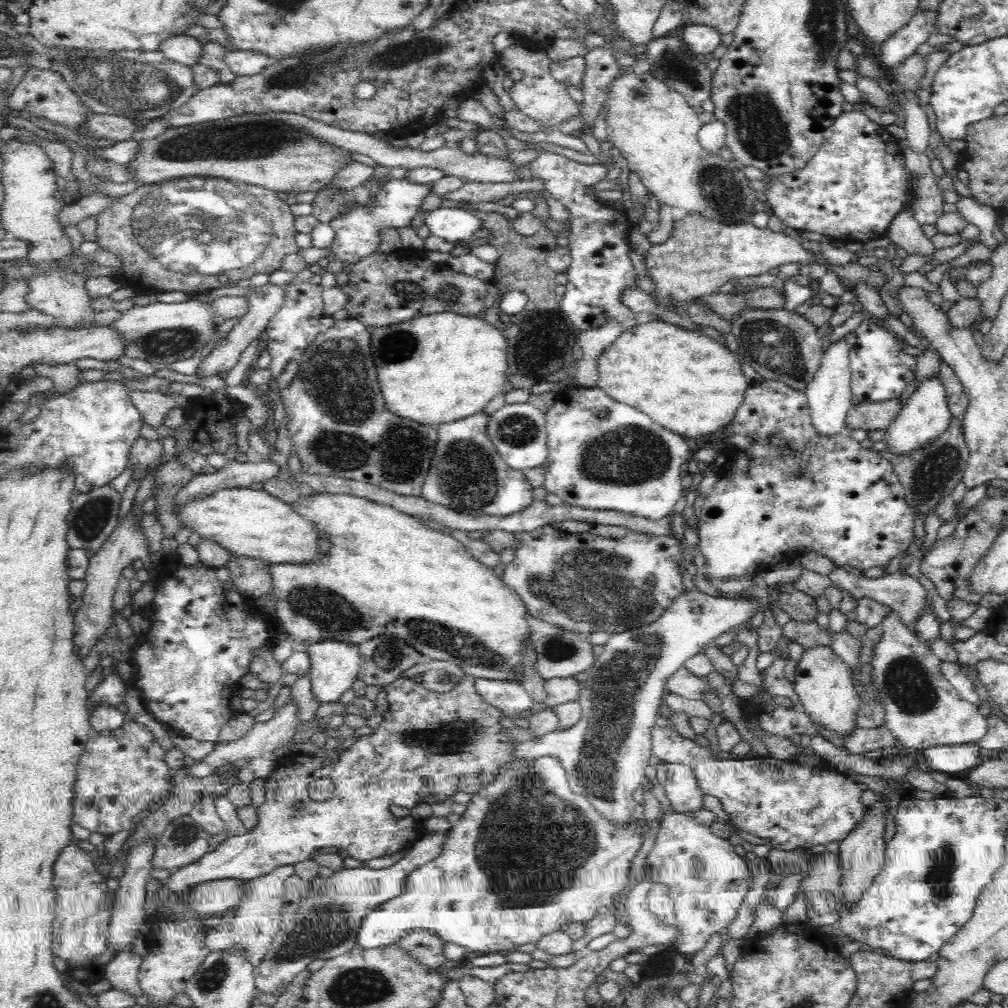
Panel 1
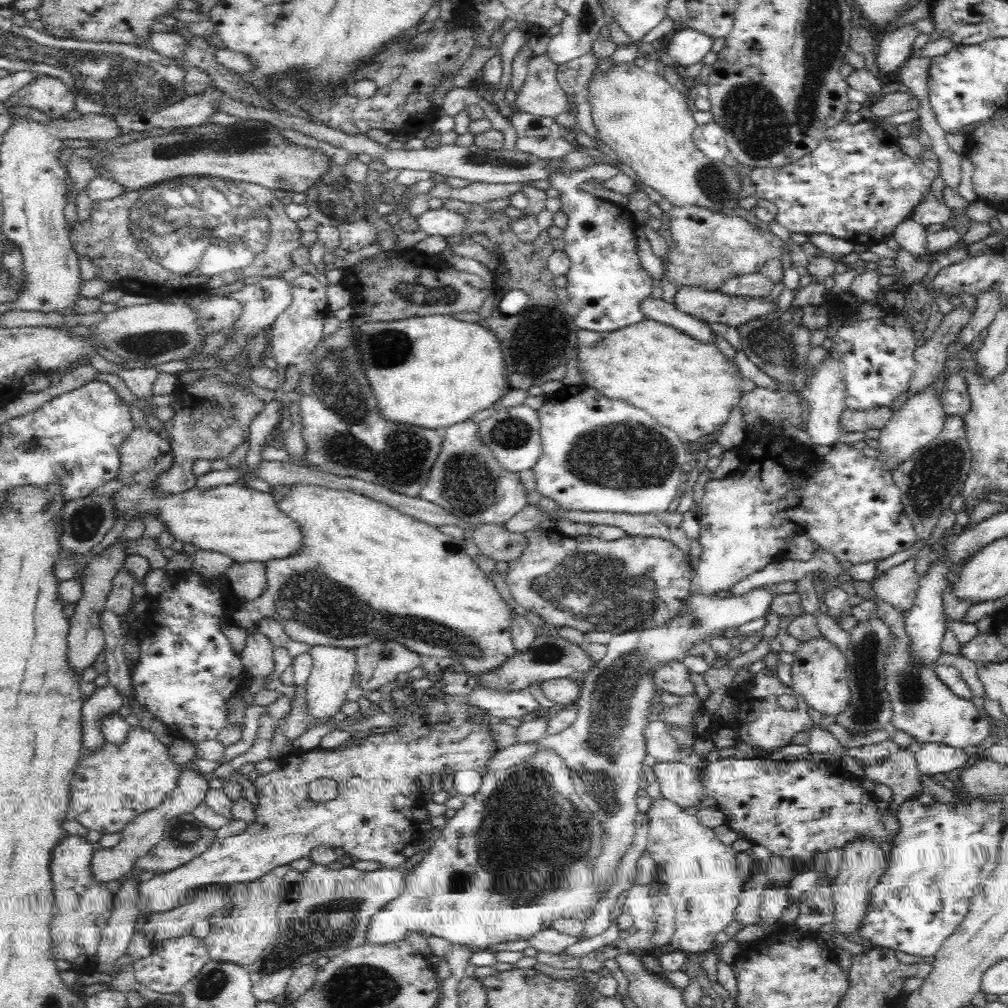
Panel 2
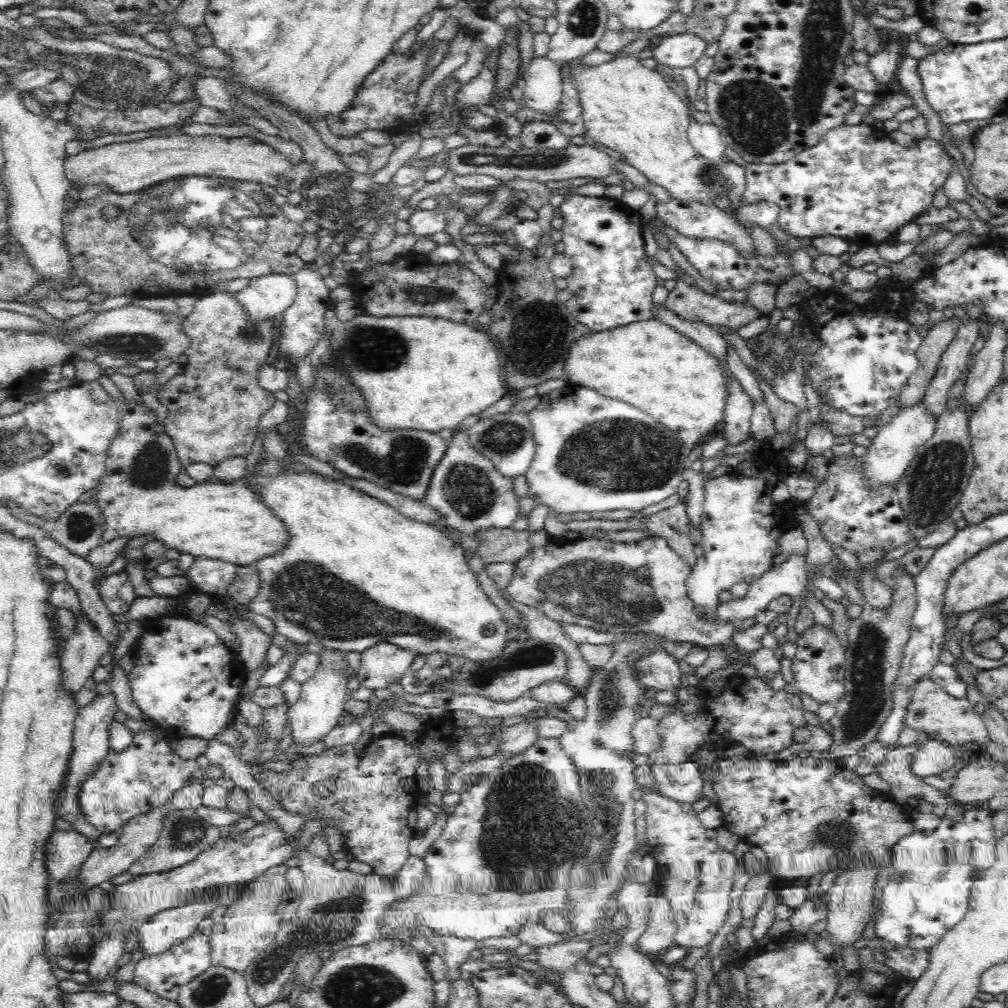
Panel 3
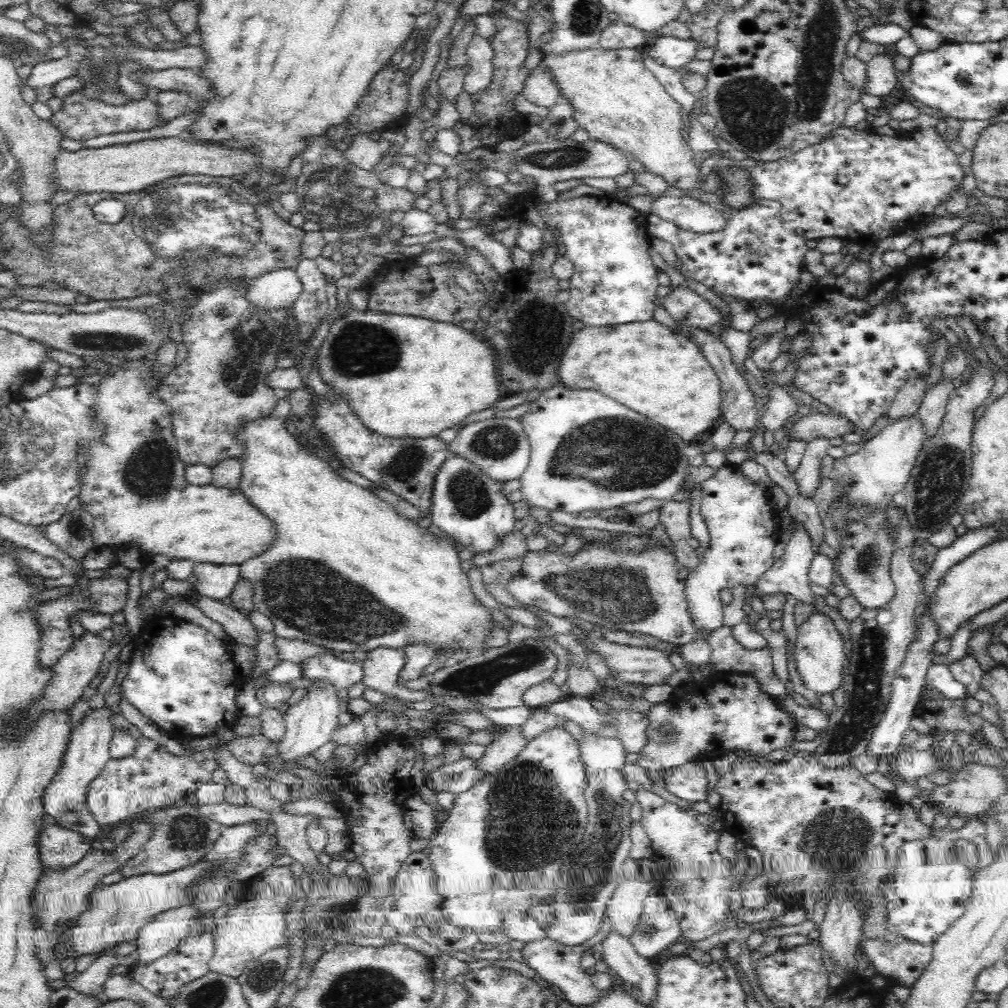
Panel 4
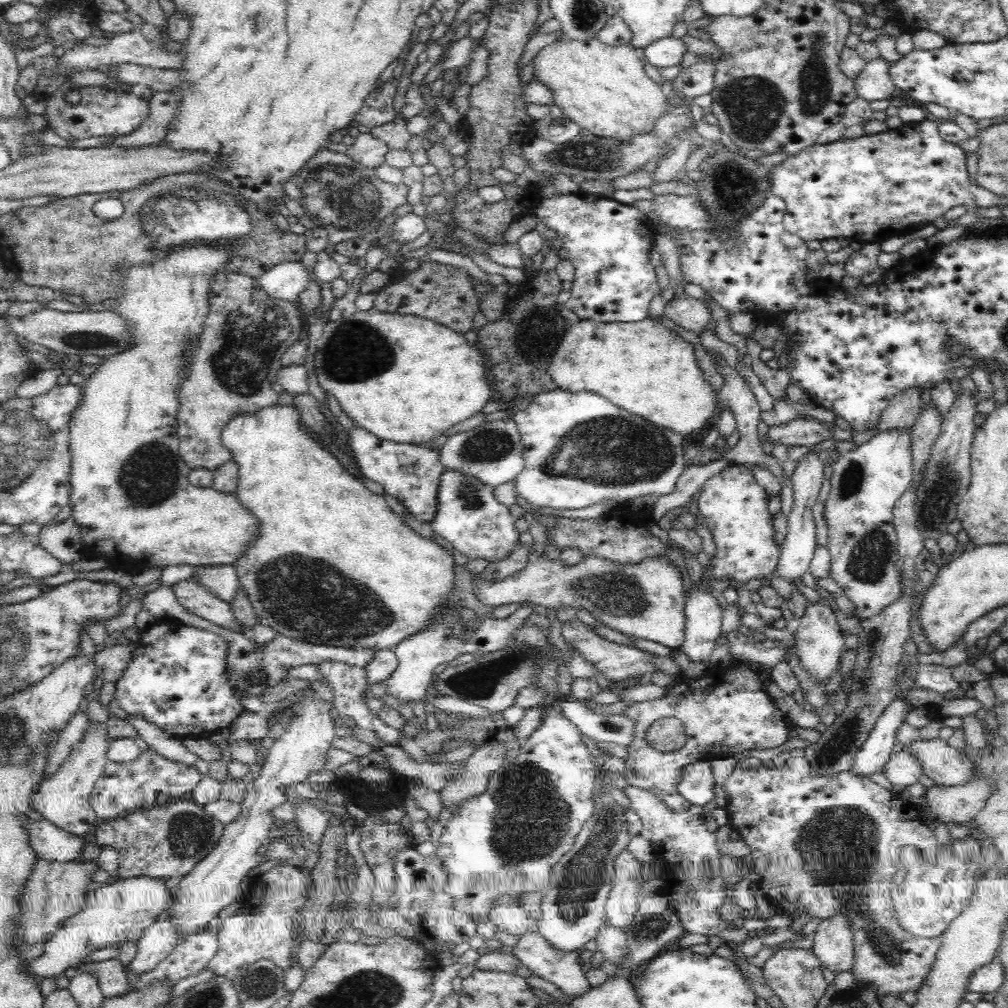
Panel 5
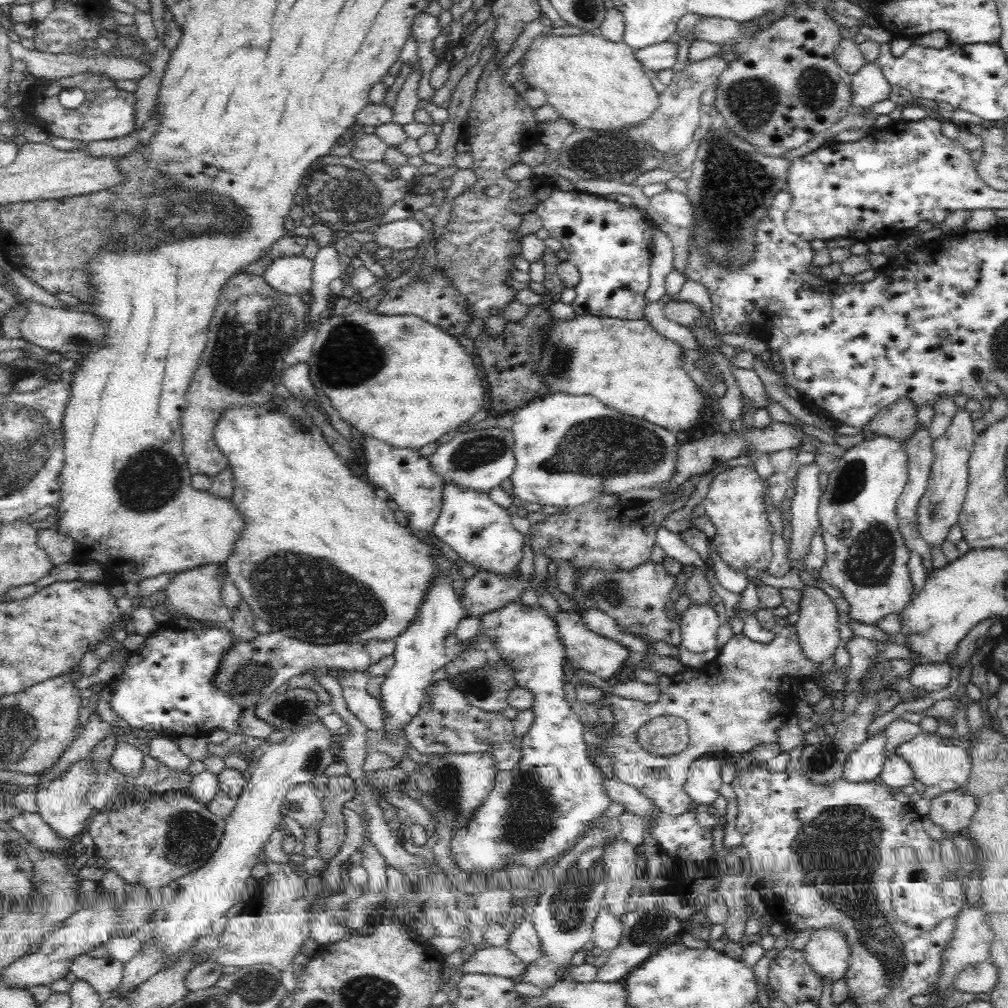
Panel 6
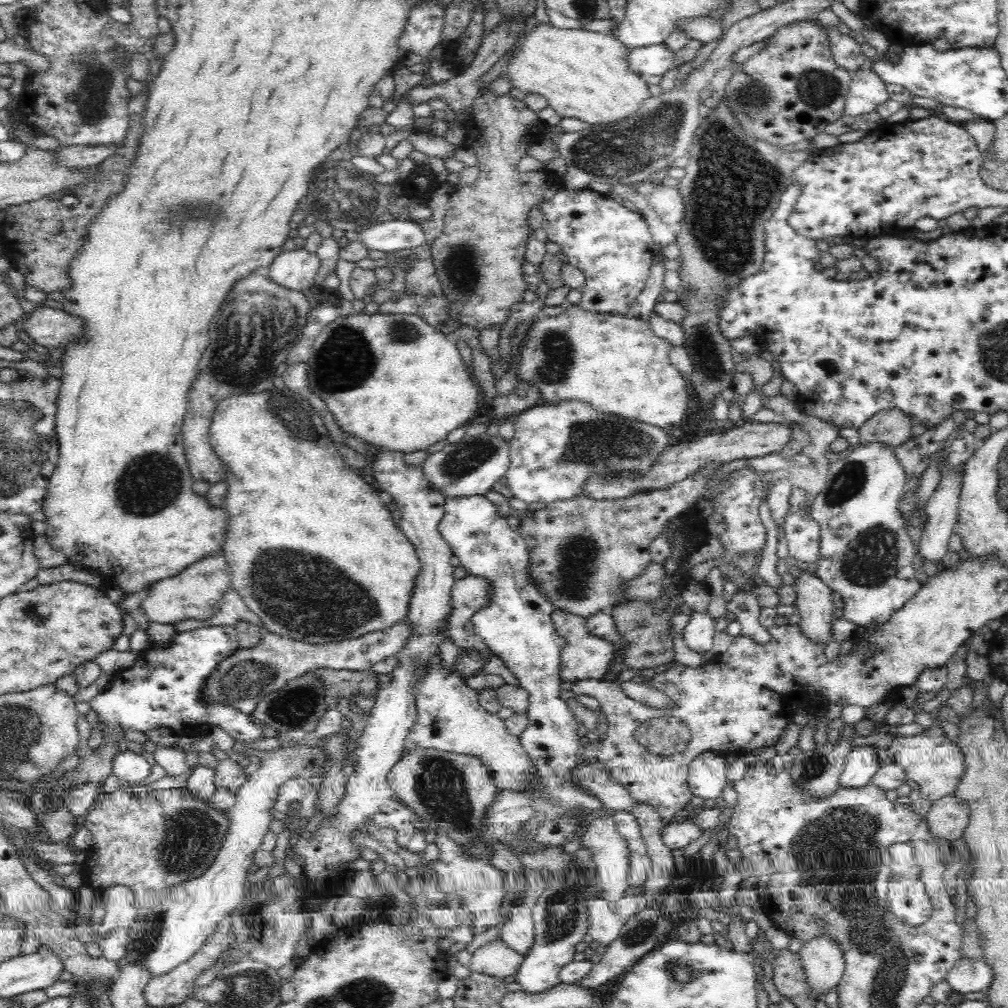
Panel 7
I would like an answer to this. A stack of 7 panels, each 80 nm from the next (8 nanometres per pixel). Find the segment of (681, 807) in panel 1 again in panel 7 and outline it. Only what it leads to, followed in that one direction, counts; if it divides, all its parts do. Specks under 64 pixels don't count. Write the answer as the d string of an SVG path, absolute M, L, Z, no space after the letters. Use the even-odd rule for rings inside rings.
M706 751L698 755L690 764L687 772L688 790L702 800L716 800L722 789L730 783L726 777L726 760L718 753Z

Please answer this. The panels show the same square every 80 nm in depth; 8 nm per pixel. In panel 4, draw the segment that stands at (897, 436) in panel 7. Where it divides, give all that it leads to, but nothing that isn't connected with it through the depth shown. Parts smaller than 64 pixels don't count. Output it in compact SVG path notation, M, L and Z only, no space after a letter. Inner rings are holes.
M913 378L911 381L907 381L894 398L894 402L887 412L890 415L890 421L917 414L927 392L926 387L926 378Z

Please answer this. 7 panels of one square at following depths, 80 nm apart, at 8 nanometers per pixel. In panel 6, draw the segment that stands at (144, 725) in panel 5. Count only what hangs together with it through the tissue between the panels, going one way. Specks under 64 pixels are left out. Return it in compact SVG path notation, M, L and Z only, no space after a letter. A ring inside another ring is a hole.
M158 733L148 737L146 742L149 746L149 755L156 757L156 760L163 762L170 770L190 768L193 760L178 748L174 739L166 737L163 733Z

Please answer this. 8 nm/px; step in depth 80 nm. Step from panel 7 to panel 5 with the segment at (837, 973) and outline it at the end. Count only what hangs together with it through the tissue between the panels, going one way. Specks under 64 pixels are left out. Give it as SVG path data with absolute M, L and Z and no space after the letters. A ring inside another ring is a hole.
M834 918L821 922L808 940L817 960L836 974L848 973L855 961L854 933L846 927L846 921Z

